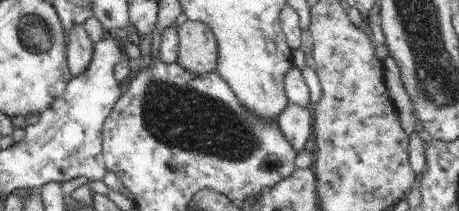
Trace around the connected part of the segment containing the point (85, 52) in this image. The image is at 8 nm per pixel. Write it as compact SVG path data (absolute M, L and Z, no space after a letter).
M73 25L66 42L66 59L72 76L82 73L92 59L94 44L82 25Z

